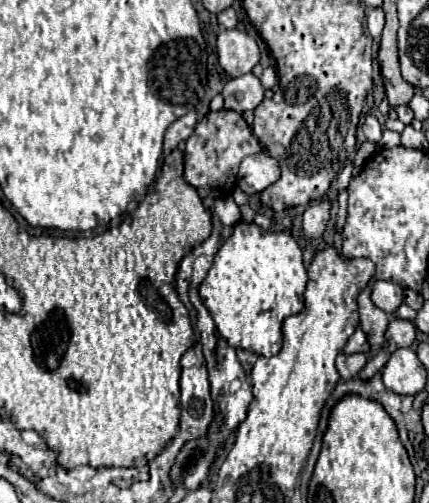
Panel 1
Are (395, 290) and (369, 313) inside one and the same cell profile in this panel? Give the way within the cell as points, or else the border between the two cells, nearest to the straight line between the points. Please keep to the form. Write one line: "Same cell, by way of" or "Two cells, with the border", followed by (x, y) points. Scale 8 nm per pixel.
Two cells, with the border (370, 287), (371, 298), (374, 302), (374, 305), (382, 309), (382, 311), (384, 311), (384, 313), (387, 313), (390, 317)

